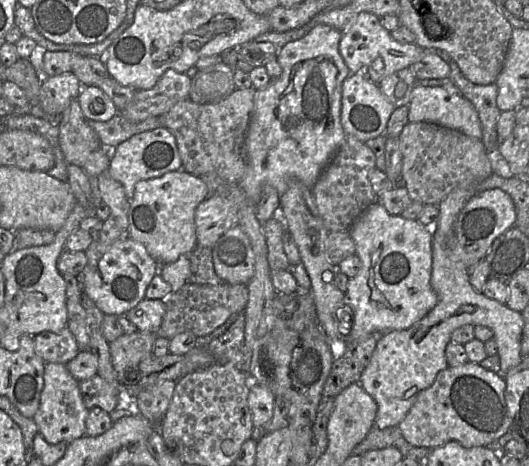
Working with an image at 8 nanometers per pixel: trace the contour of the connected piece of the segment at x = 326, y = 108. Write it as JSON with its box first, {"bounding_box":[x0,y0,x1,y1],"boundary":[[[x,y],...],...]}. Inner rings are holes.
{"bounding_box":[240,25,350,205],"boundary":[[[317,25],[302,38],[279,48],[278,62],[282,74],[271,79],[254,97],[254,111],[245,141],[246,173],[240,182],[249,201],[257,205],[265,184],[273,186],[282,196],[292,184],[301,182],[311,188],[344,143],[346,134],[341,123],[341,100],[344,81],[350,70],[339,52],[343,32],[328,25]]]}

